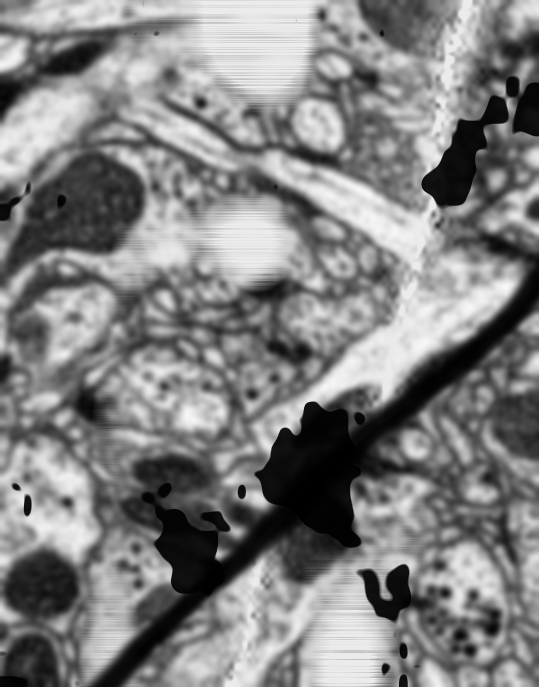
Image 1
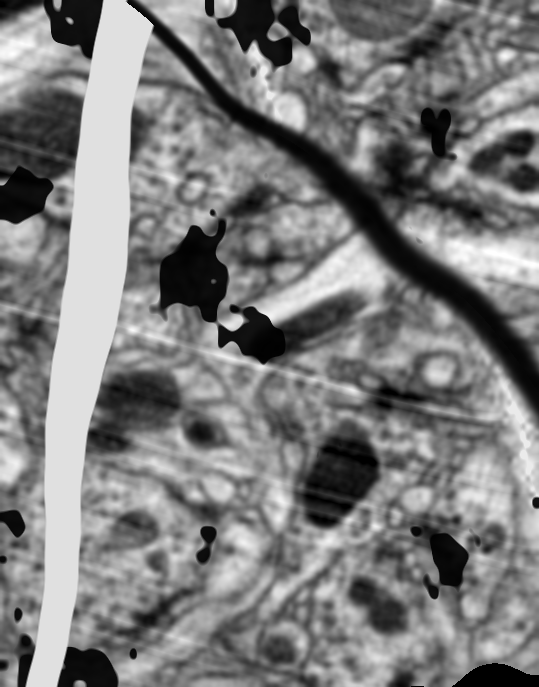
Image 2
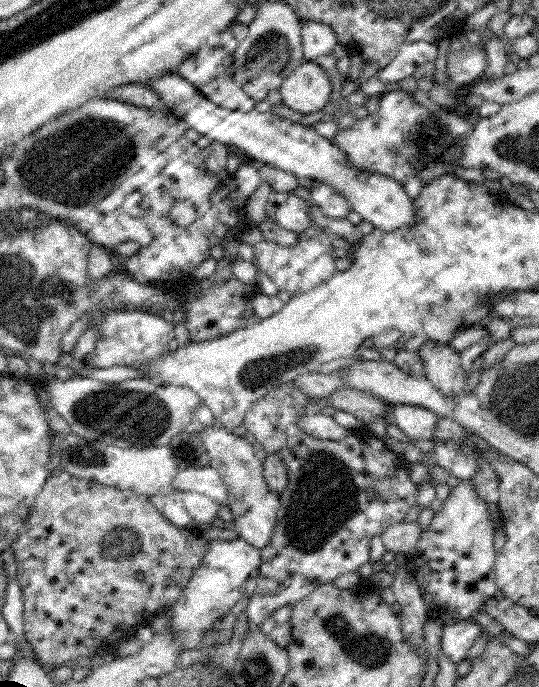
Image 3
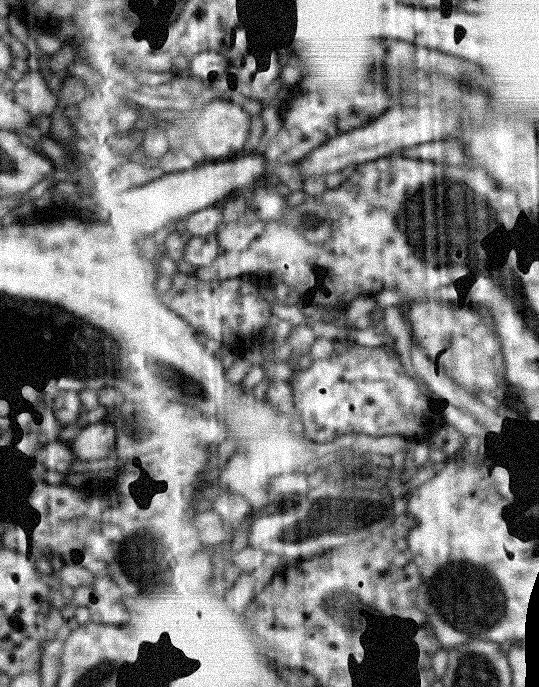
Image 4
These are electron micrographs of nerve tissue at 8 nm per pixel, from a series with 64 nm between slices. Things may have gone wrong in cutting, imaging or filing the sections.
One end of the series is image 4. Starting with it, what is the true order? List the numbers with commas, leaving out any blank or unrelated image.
4, 1, 2, 3

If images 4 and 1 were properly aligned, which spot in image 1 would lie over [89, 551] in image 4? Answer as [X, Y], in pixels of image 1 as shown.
[378, 533]

